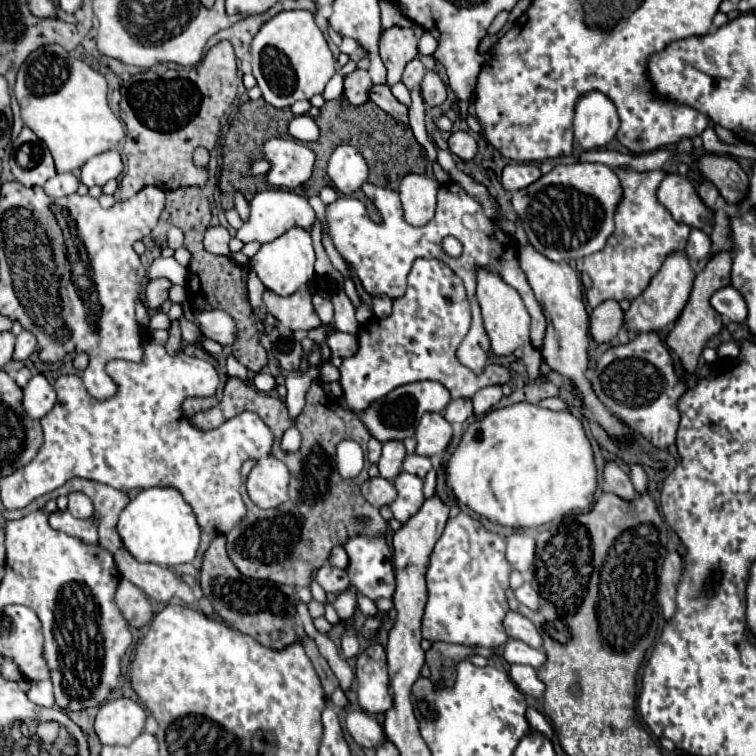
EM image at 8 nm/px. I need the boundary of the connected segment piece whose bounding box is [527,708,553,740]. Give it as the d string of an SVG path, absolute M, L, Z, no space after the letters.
M529 708L529 710L527 710L527 718L529 718L529 724L531 724L531 728L533 728L535 732L539 732L541 736L545 736L547 740L553 738L553 728L551 728L551 724L545 720L543 714L539 714L535 708Z

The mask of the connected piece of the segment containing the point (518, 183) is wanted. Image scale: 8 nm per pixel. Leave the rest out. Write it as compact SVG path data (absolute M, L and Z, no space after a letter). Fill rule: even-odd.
M511 162L503 170L501 184L503 184L505 190L515 192L515 190L521 190L521 188L527 188L529 184L533 184L541 176L542 173L538 164L517 164L517 162Z

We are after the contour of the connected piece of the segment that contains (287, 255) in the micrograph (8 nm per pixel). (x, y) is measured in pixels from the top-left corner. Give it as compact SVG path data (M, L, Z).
M299 226L287 230L277 240L263 244L261 250L251 258L251 266L255 274L259 276L259 280L265 284L265 288L273 290L279 296L289 296L297 292L299 288L303 288L309 280L313 280L315 278L313 264L315 264L315 250L313 250L311 234L309 230L299 228Z

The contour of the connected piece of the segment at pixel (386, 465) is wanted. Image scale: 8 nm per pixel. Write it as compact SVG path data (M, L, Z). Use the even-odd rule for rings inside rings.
M389 440L389 442L383 442L383 454L381 454L381 460L379 460L379 474L385 478L385 480L393 480L399 472L401 472L401 462L405 458L405 446L403 442L399 440Z

